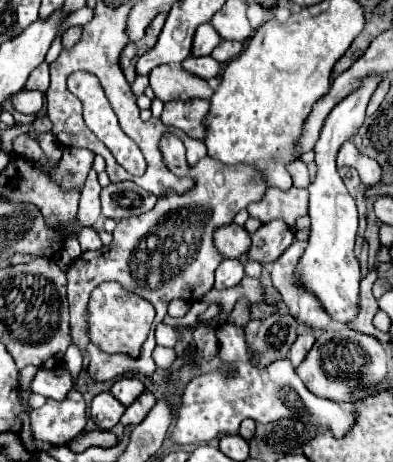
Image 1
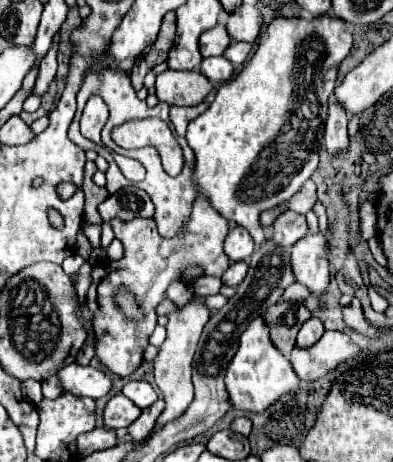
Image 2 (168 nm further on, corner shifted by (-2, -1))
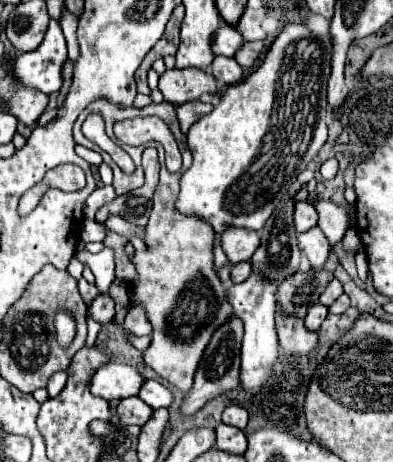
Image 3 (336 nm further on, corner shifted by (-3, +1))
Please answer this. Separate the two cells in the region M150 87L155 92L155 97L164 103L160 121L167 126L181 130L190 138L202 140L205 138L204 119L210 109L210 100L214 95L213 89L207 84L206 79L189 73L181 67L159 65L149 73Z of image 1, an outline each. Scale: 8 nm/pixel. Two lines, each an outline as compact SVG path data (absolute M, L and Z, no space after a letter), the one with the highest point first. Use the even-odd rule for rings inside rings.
M159 65L149 73L150 87L155 92L155 97L163 103L171 100L204 99L211 100L213 89L207 84L206 79L189 73L181 67Z
M171 100L164 105L160 121L165 126L181 130L193 139L205 138L204 119L210 109L210 100Z

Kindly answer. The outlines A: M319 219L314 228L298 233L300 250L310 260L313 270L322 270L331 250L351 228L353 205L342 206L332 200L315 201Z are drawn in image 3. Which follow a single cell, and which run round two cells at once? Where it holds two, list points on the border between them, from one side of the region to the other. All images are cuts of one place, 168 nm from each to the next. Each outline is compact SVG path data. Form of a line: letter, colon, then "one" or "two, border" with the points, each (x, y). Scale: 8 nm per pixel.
A: two, border (316, 225), (325, 235), (331, 249)

